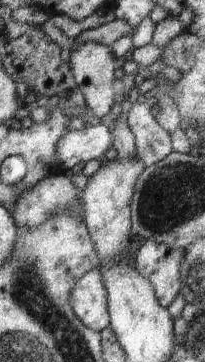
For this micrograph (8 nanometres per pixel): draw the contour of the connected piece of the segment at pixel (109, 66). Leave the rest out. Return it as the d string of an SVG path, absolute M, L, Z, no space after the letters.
M76 42L70 51L70 70L77 88L83 94L86 106L91 108L95 117L99 119L107 116L114 105L115 92L112 90L116 80L114 72L121 60L113 58L111 48L95 42Z

